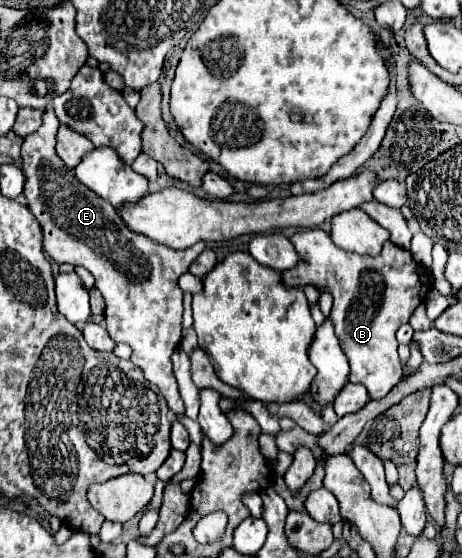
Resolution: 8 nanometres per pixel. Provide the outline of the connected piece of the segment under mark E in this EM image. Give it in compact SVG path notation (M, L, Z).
M52 108L44 110L42 120L42 126L34 134L26 136L22 144L22 172L26 176L24 196L28 200L28 210L42 228L42 248L58 264L84 266L92 272L96 288L106 302L104 316L110 336L114 342L126 342L132 346L130 360L142 368L148 382L160 388L170 410L184 414L184 404L178 394L178 382L170 362L170 356L182 338L182 290L178 288L178 276L190 268L206 244L198 242L188 250L174 250L144 234L132 232L120 212L78 182L74 172L58 158L54 146L60 122Z

